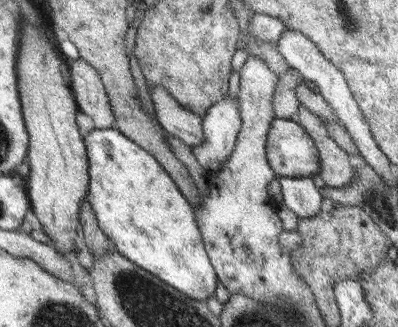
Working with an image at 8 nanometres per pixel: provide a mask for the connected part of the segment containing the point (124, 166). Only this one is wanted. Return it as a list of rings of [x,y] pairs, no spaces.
[[[115,127],[95,128],[84,139],[89,159],[87,201],[111,246],[188,298],[204,302],[215,296],[217,272],[205,249],[196,212],[164,167]]]

